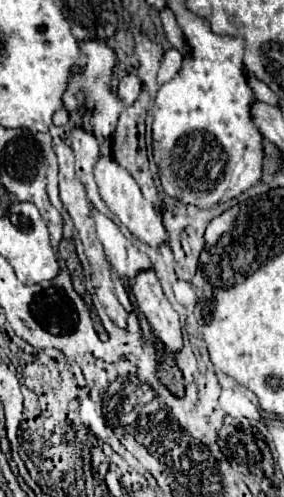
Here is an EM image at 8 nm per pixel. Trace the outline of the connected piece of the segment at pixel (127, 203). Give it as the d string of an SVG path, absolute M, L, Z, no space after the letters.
M101 156L97 166L95 166L95 182L99 186L99 194L103 198L103 202L107 204L107 208L119 218L119 222L123 226L129 228L129 232L139 238L141 242L149 244L151 248L159 248L161 244L167 244L169 242L169 234L159 218L159 214L155 212L153 204L147 202L137 186L137 182L131 178L131 174L121 168L111 156Z

